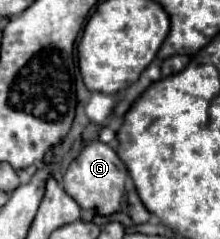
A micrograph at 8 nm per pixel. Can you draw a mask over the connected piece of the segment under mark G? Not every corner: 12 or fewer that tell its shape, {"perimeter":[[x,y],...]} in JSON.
{"perimeter":[[93,140],[69,164],[63,188],[83,210],[121,210],[127,168]]}

